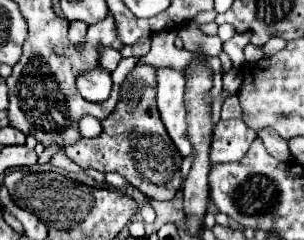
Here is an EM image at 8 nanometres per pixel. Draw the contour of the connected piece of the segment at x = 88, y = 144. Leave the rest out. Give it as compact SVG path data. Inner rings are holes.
M135 66L121 84L119 102L115 110L101 120L103 132L97 138L81 138L65 146L65 154L81 168L95 168L99 172L117 172L131 186L151 200L171 200L181 188L181 154L175 150L155 104L157 74L155 66Z

